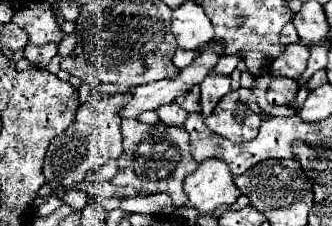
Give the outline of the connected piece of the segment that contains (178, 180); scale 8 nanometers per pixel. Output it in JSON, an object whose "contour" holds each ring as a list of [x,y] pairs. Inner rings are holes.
{"contour":[[[155,125],[153,131],[121,131],[123,133],[123,155],[117,175],[111,179],[113,185],[133,187],[145,195],[167,193],[175,207],[183,207],[187,197],[183,193],[183,179],[197,169],[189,153],[189,133],[183,127]]]}

